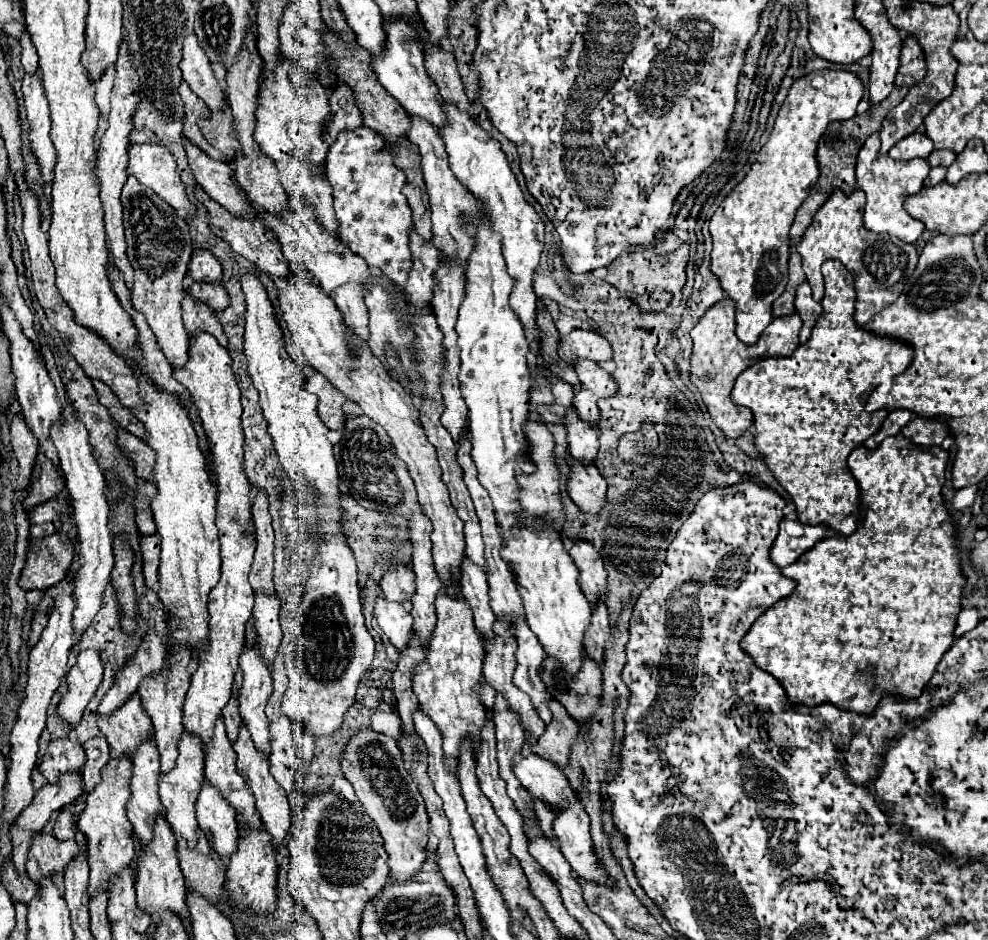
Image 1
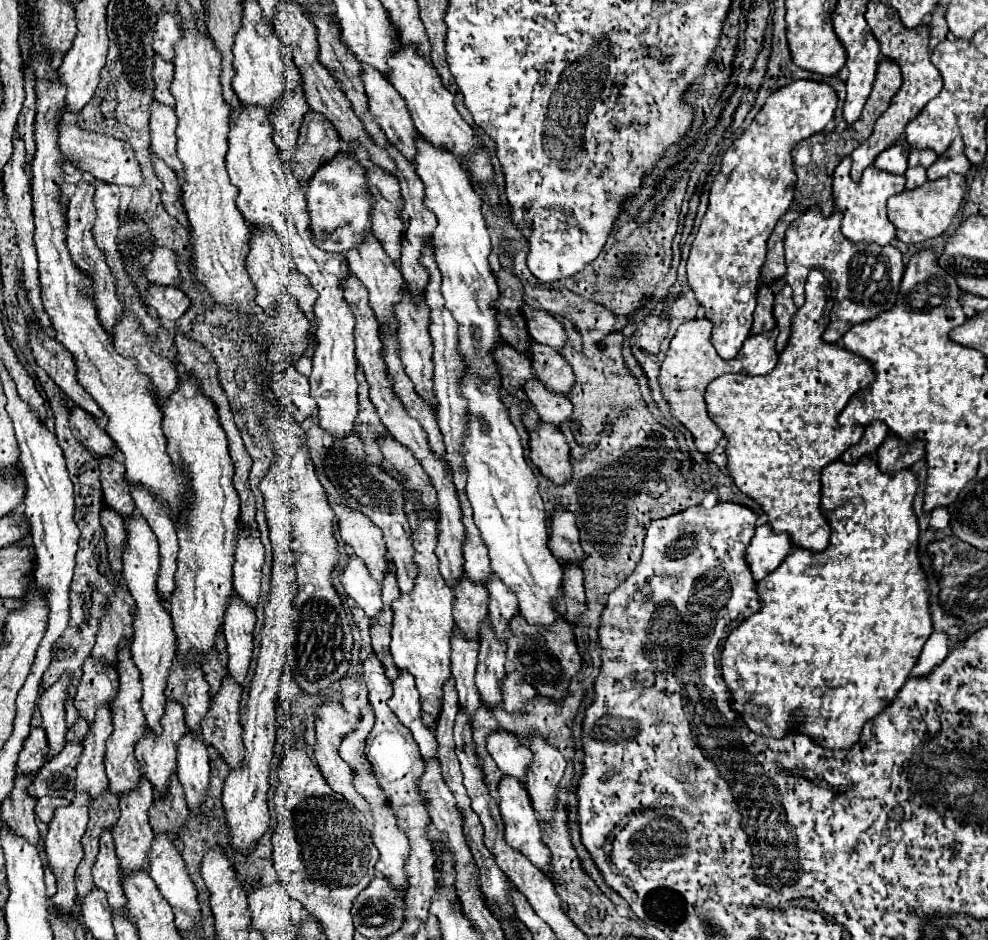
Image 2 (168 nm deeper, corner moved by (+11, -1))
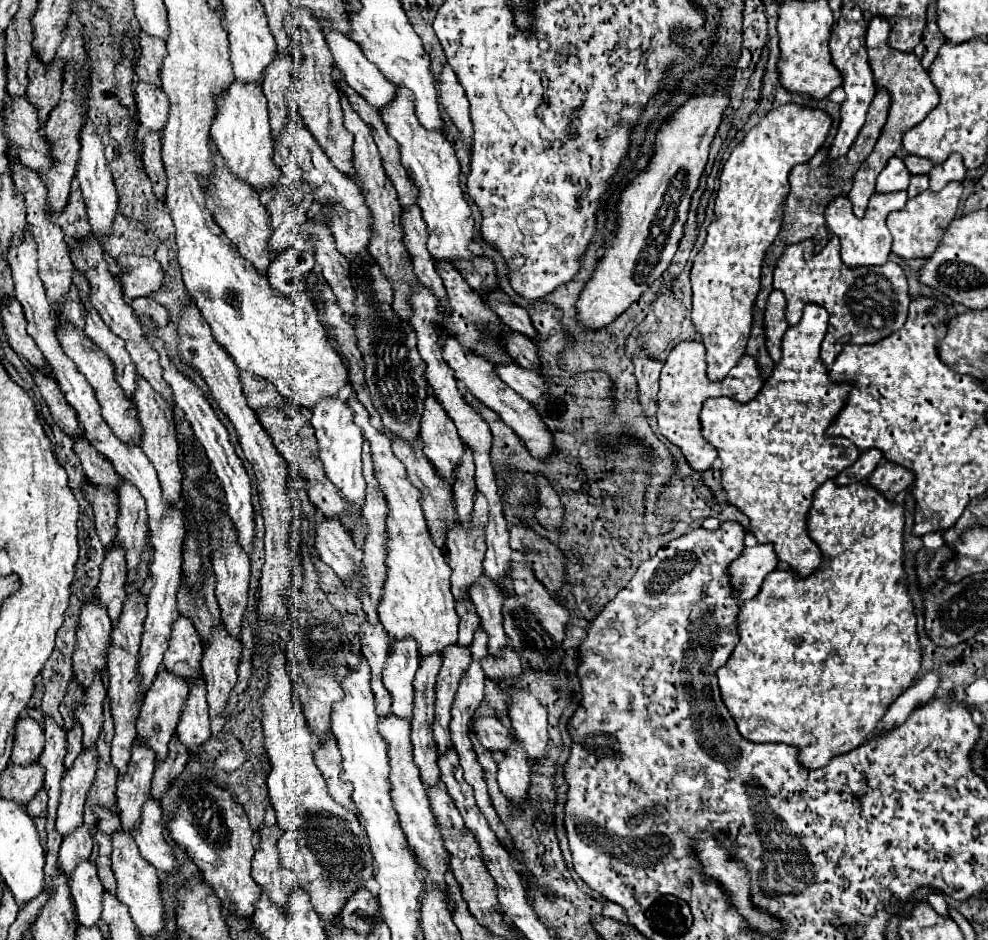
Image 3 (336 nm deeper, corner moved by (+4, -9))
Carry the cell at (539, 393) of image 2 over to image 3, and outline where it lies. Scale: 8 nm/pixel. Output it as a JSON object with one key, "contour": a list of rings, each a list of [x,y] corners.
{"contour":[[[519,364],[497,366],[495,370],[509,388],[513,388],[519,396],[523,396],[529,402],[537,402],[547,394],[547,382],[545,378],[541,378],[541,374],[523,370]]]}

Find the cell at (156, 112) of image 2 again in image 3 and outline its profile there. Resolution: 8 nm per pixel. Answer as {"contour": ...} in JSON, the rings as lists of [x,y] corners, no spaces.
{"contour":[[[137,82],[135,86],[135,102],[139,112],[139,136],[145,132],[159,132],[163,134],[169,118],[169,98],[163,90]]]}

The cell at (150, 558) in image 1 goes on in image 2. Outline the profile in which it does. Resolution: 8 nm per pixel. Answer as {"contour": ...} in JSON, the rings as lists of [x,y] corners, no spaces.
{"contour":[[[104,506],[104,514],[100,514],[100,524],[104,526],[106,532],[106,546],[108,546],[108,562],[114,574],[122,572],[122,544],[126,538],[126,528],[124,528],[124,518]]]}

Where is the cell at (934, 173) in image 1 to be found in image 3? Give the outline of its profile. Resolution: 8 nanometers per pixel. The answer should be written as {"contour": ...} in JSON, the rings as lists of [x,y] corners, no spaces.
{"contour":[[[921,174],[921,176],[911,176],[911,184],[907,188],[907,194],[909,198],[915,198],[917,194],[929,190],[929,176],[927,174]]]}

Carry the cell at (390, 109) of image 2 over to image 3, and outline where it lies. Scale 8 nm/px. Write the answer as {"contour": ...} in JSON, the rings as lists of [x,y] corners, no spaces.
{"contour":[[[337,30],[323,32],[335,66],[341,70],[345,82],[377,112],[391,104],[391,98],[395,98],[395,86],[387,82],[387,78],[383,78],[377,66],[365,58],[361,46]]]}

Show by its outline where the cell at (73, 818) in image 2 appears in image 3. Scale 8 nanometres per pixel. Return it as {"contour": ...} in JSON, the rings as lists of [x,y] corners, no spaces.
{"contour":[[[83,750],[73,762],[71,770],[61,782],[61,802],[57,808],[55,830],[65,838],[73,834],[83,824],[83,806],[87,802],[89,790],[95,782],[97,770],[97,750]]]}

